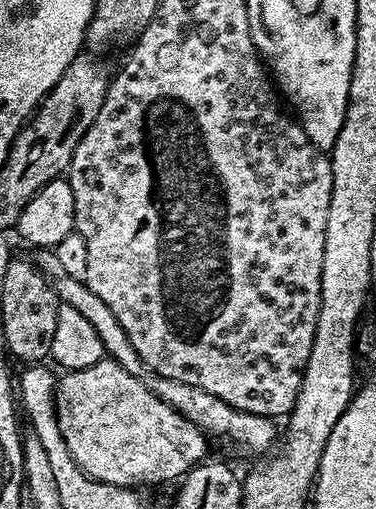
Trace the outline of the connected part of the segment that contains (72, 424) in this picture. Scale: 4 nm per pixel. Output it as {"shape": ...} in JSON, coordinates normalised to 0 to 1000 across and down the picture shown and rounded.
{"shape":[[[277,703],[234,723],[181,729],[168,741],[160,737],[146,756],[144,792],[149,827],[184,890],[226,933],[271,951],[356,961],[370,955],[359,951],[473,945],[548,898],[540,894],[551,888],[556,864],[545,851],[428,782],[410,778],[378,747],[335,731],[301,705]]]}

